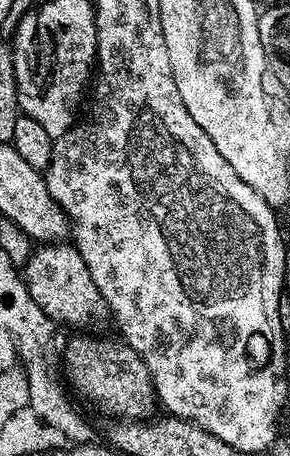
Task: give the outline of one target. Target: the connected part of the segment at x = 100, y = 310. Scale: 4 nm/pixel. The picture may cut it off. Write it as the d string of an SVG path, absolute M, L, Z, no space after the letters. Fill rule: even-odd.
M41 243L25 262L22 279L30 298L34 298L48 319L57 325L69 324L72 330L84 330L87 324L100 324L109 319L108 304L98 286L94 286L94 278L90 278L90 270L86 270L86 262L75 243Z

